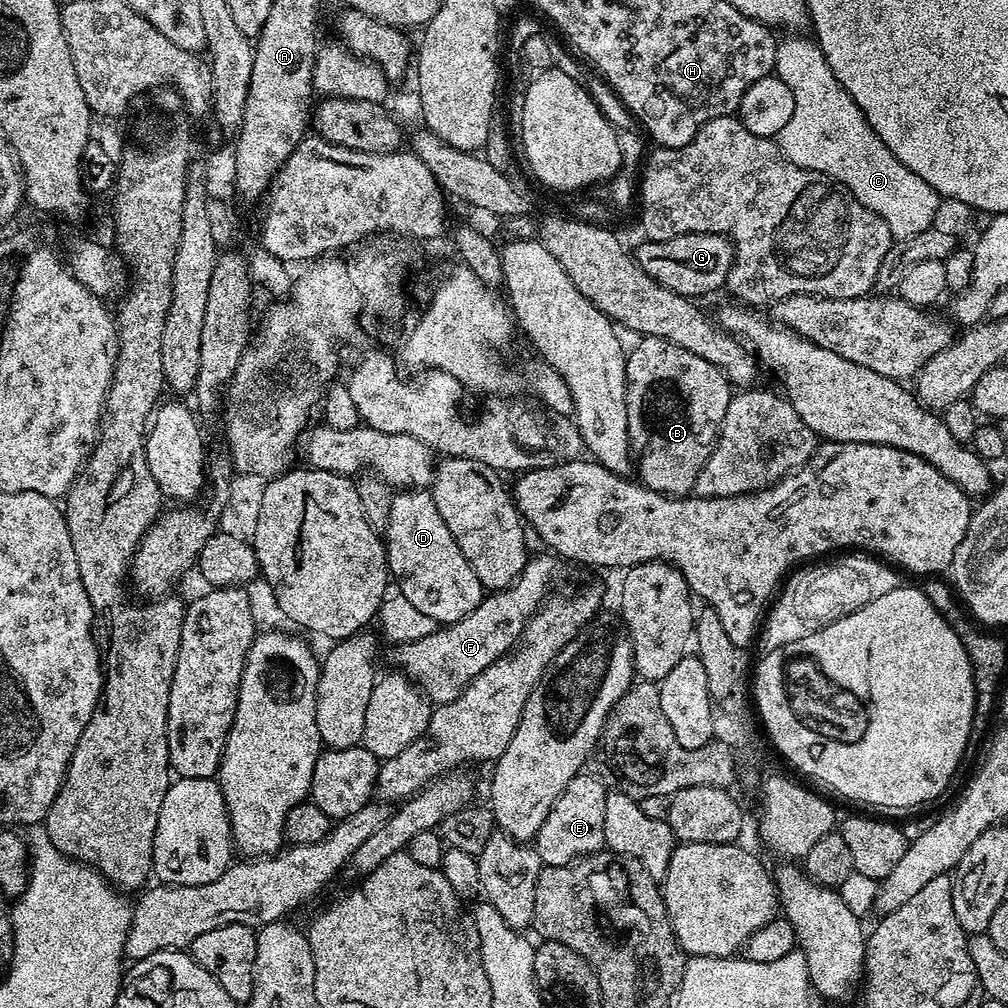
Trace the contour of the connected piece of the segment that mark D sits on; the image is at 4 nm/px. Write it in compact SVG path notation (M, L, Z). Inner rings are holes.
M397 491L390 502L387 528L388 571L391 579L400 583L399 595L422 610L422 614L434 618L436 625L458 622L484 601L486 590L478 582L478 574L470 570L470 562L466 562L462 550L458 550L454 534L442 522L431 491Z

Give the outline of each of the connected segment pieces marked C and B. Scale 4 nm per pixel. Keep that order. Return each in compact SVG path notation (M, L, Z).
M792 34L785 36L788 37L785 40L781 39L776 46L774 69L774 75L782 78L782 82L790 86L790 94L794 94L794 114L790 117L790 122L782 126L778 137L784 157L794 162L794 166L814 170L818 174L826 174L837 180L843 188L850 190L850 194L854 194L854 198L858 198L858 202L862 202L866 210L874 210L874 214L878 214L878 218L882 218L882 222L890 226L893 241L909 240L922 234L927 228L933 227L937 223L936 215L940 212L940 204L942 205L942 197L936 193L934 186L922 182L918 174L902 166L902 162L898 162L898 158L894 158L891 150L880 141L878 134L874 134L862 110L854 102L854 98L850 98L842 82L838 82L834 70L830 70L822 50L815 41L810 38L795 40L792 37L795 35Z
M646 336L637 339L636 349L627 353L624 365L626 366L626 382L628 383L628 393L626 394L626 426L628 427L628 437L632 447L632 455L635 457L634 468L638 475L639 483L649 488L651 492L659 492L669 498L683 498L696 487L696 479L702 470L702 466L710 458L712 447L716 445L717 438L720 437L720 427L722 418L726 418L726 406L730 406L734 395L733 385L729 384L722 370L718 366L710 366L706 358L698 358L698 354L690 354L690 350L682 350L682 346L674 346L674 342L666 342L662 338Z

